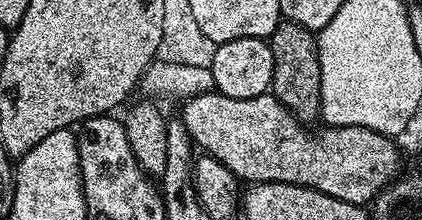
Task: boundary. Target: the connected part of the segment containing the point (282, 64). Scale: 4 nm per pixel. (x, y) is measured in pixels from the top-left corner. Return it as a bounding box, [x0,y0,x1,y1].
[267,22,321,122]

